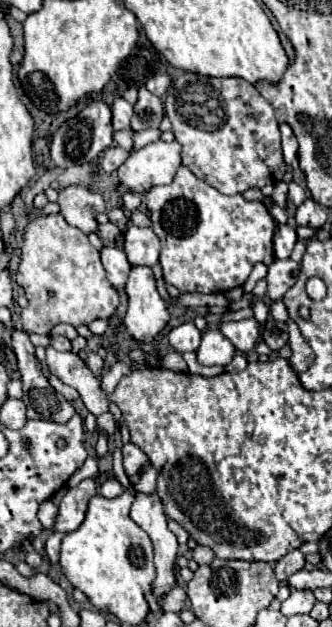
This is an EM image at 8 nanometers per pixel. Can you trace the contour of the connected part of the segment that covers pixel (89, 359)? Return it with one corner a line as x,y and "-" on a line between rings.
94,351
86,353
86,365
88,365
88,369
92,371
94,377
100,377
102,371
104,371
104,359
98,353
94,353

